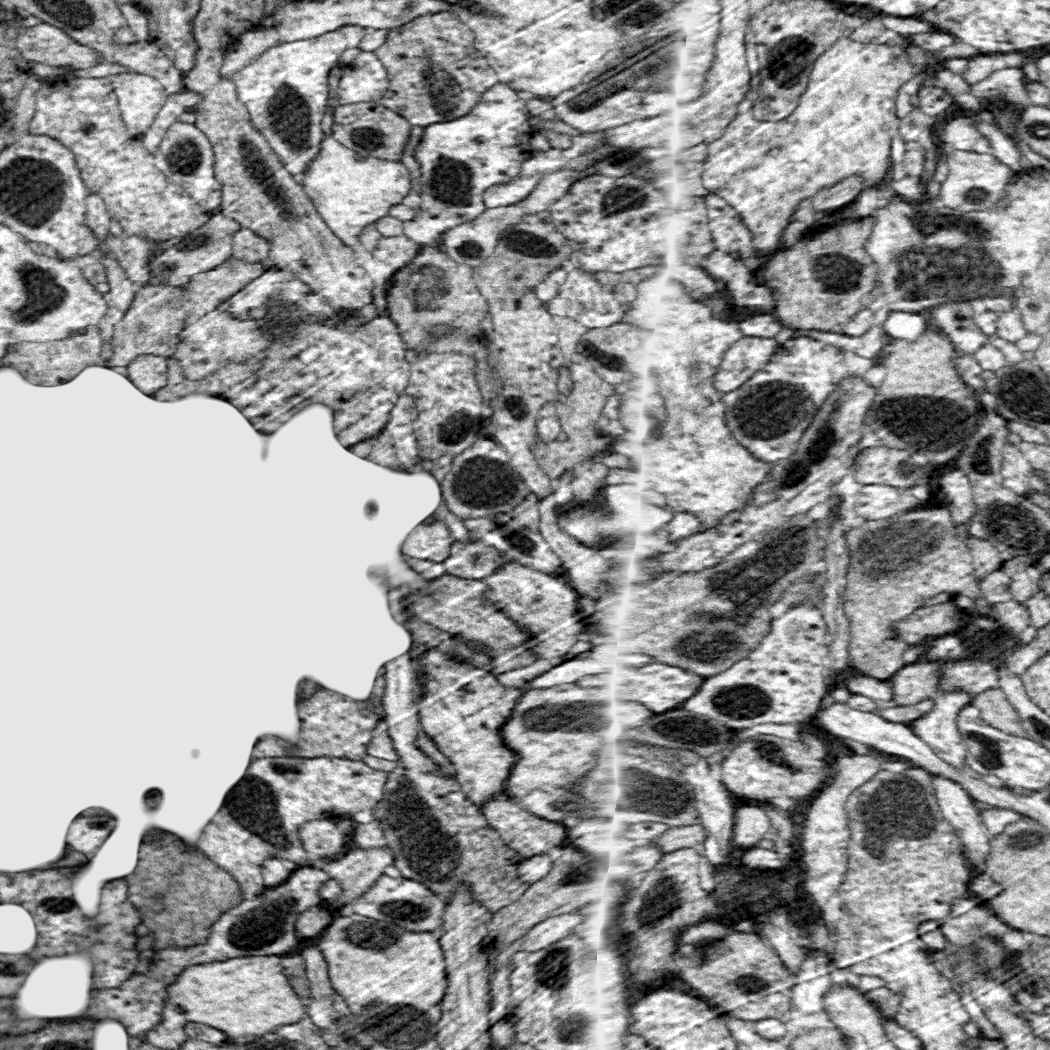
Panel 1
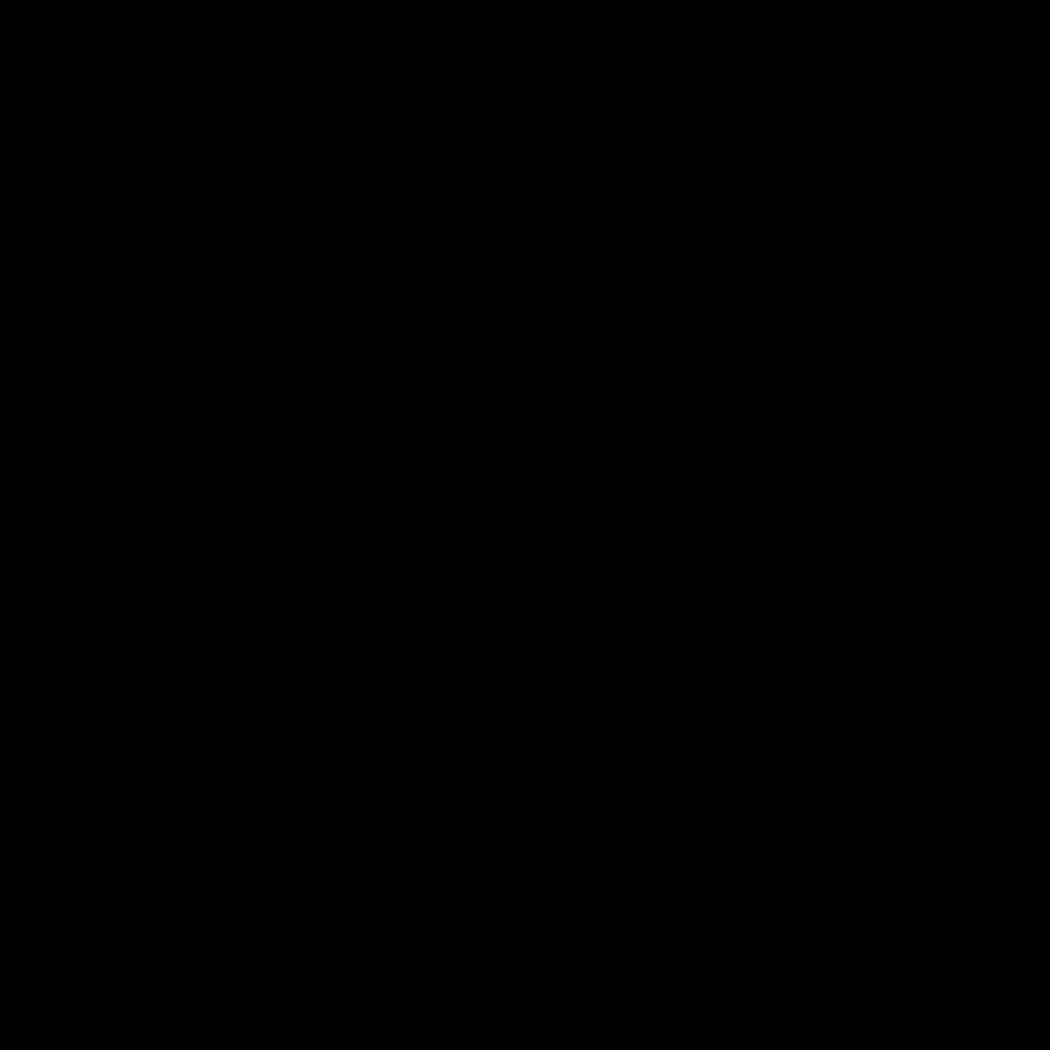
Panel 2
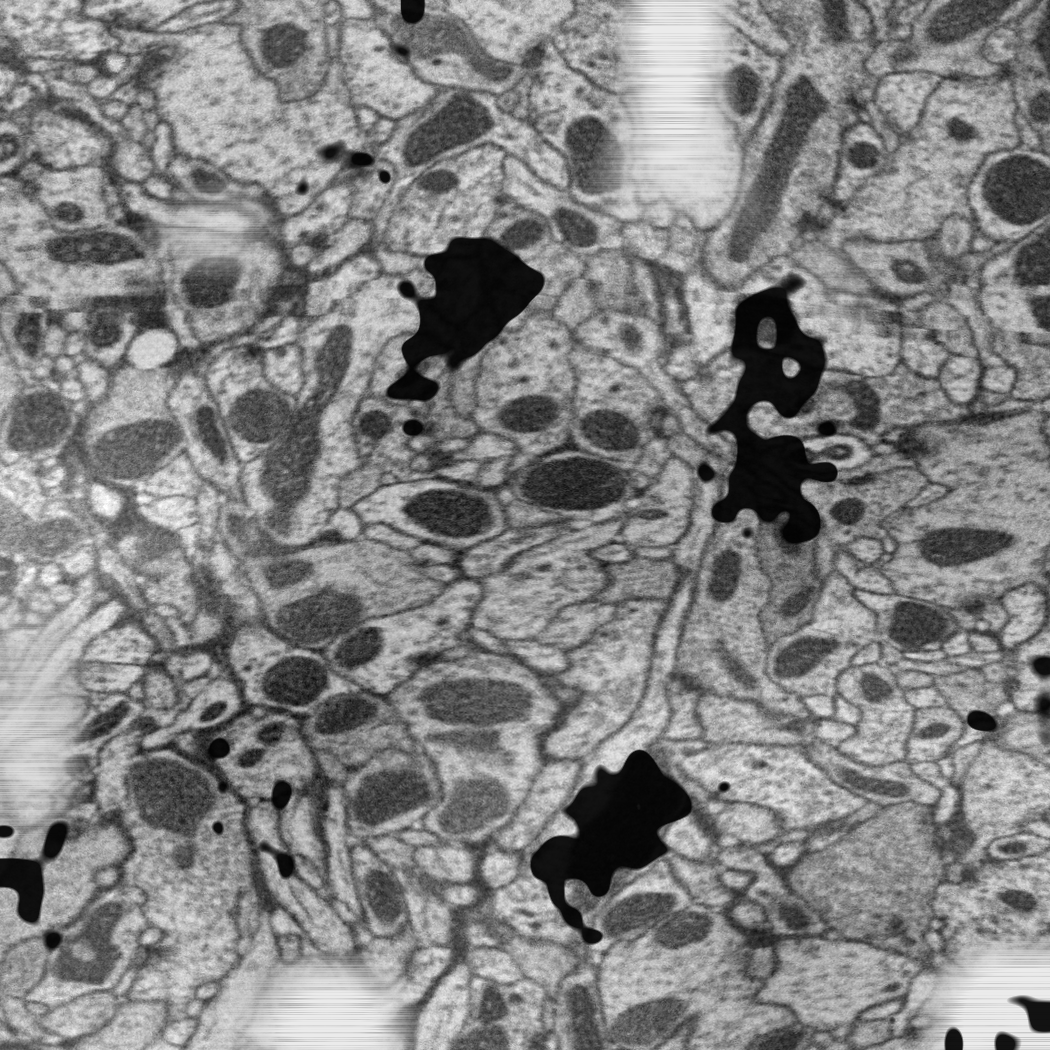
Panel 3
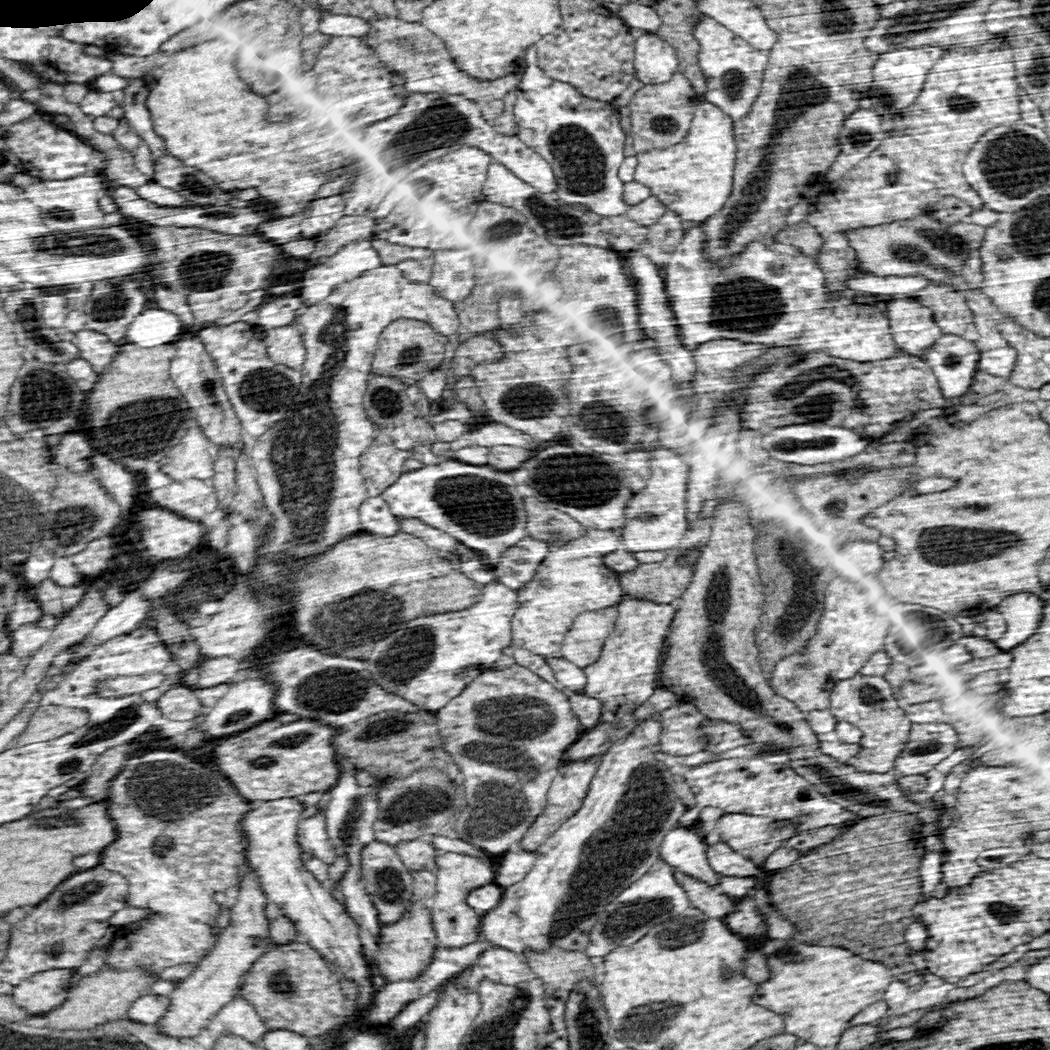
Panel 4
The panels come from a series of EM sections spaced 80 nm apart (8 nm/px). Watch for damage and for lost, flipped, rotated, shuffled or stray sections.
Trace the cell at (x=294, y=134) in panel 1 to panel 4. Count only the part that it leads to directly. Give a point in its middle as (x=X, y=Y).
(x=734, y=71)

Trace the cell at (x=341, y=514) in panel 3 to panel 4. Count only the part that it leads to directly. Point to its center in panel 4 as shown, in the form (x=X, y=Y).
(x=375, y=517)

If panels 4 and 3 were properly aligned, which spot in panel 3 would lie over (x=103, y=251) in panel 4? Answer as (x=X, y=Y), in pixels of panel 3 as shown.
(x=106, y=254)

